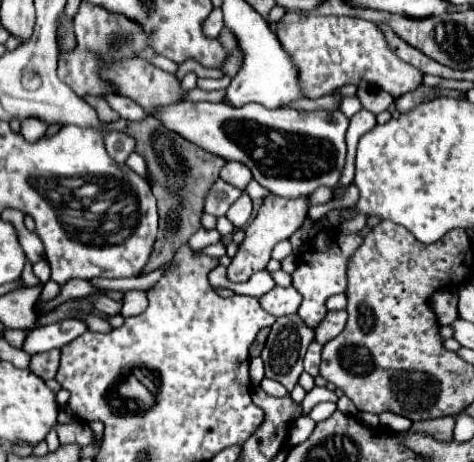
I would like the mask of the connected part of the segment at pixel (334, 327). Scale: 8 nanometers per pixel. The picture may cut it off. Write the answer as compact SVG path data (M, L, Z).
M328 311L328 315L322 319L322 323L316 327L316 341L320 345L334 339L346 325L346 311Z

